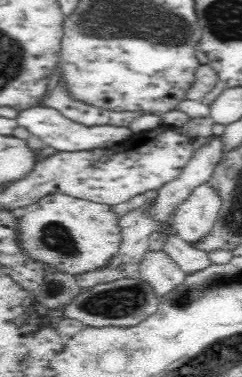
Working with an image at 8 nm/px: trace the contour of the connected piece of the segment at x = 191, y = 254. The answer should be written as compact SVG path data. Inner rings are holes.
M164 235L164 243L161 247L185 273L205 268L208 263L206 253L200 249L188 246L178 236Z

